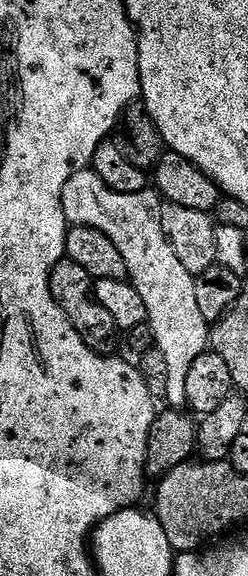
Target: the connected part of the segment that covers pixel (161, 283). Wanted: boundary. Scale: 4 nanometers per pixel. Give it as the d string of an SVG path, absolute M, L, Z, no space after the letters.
M92 168L75 173L62 191L62 205L69 226L94 227L122 251L131 280L146 303L147 328L152 328L155 348L166 355L166 401L171 408L183 410L188 404L186 375L198 355L210 345L210 323L202 319L198 298L194 295L196 277L192 276L174 253L171 240L162 229L162 198L151 188L141 193L122 195L110 191Z

